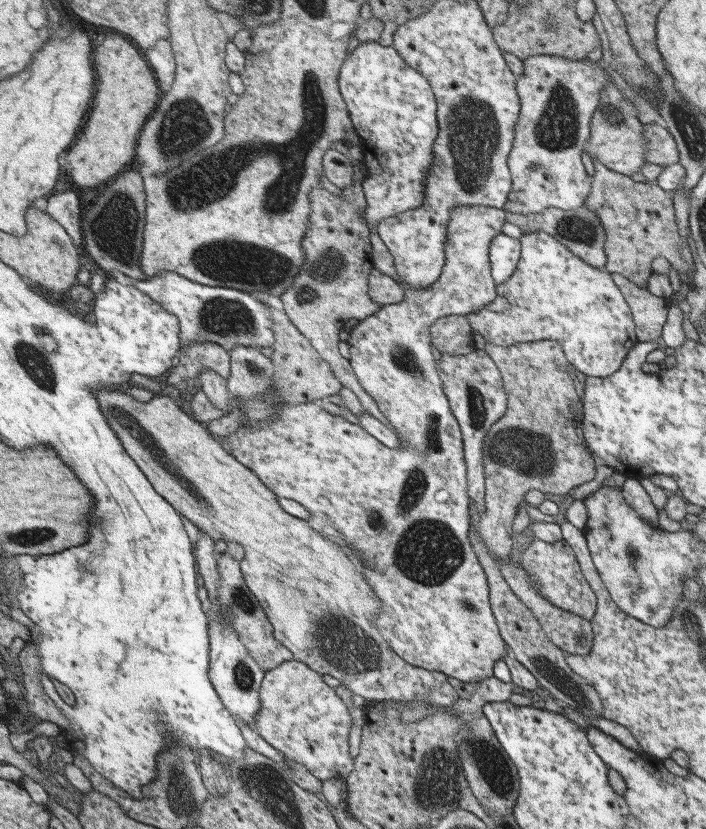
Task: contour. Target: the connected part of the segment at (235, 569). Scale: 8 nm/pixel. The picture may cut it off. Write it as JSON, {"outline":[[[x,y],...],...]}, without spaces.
{"outline":[[[222,554],[217,564],[219,564],[219,574],[221,574],[221,589],[219,589],[221,592],[219,592],[219,596],[223,598],[219,602],[224,606],[224,611],[231,614],[227,618],[231,622],[231,626],[235,628],[235,632],[239,634],[239,638],[246,644],[251,656],[255,657],[255,660],[265,671],[275,670],[281,664],[293,660],[294,652],[274,636],[274,626],[266,616],[264,608],[261,608],[261,602],[249,590],[242,572],[241,562],[235,560],[231,554]]]}

